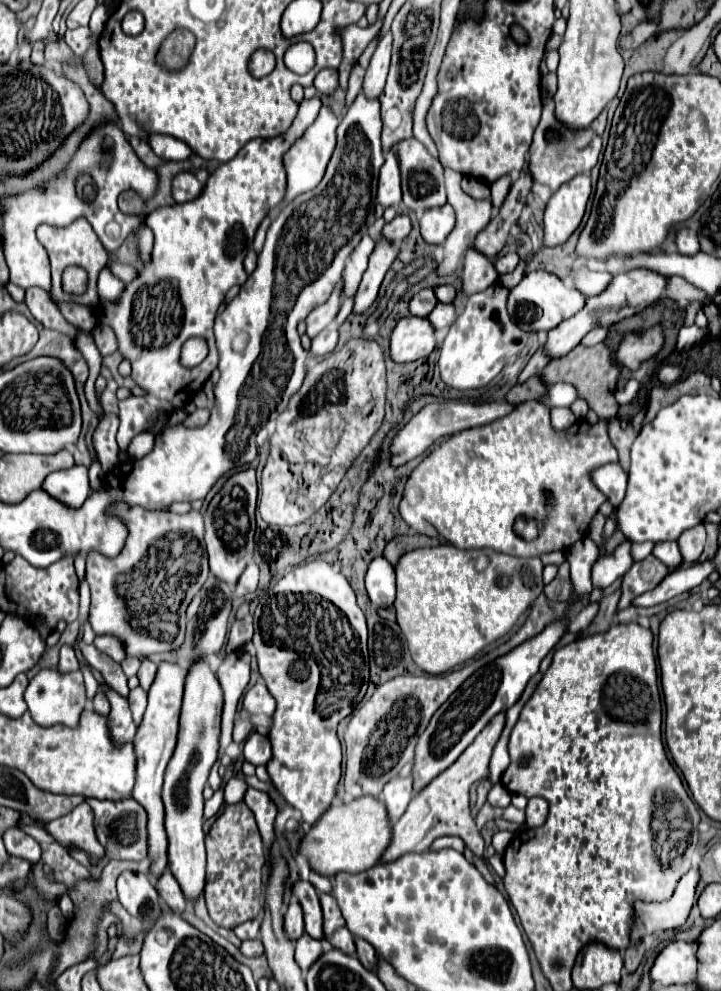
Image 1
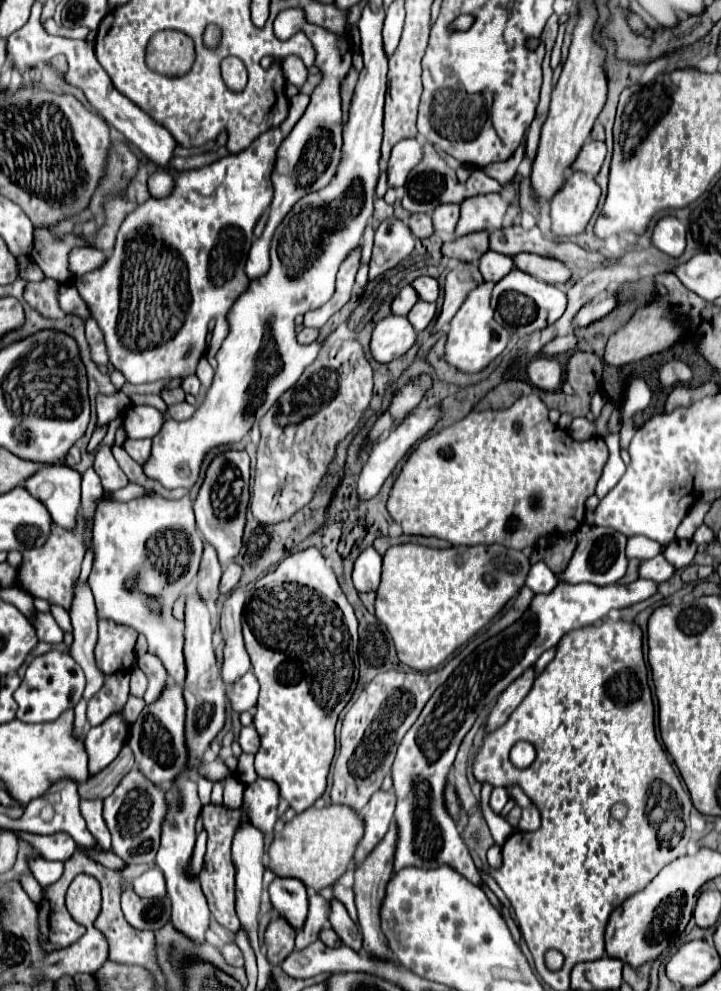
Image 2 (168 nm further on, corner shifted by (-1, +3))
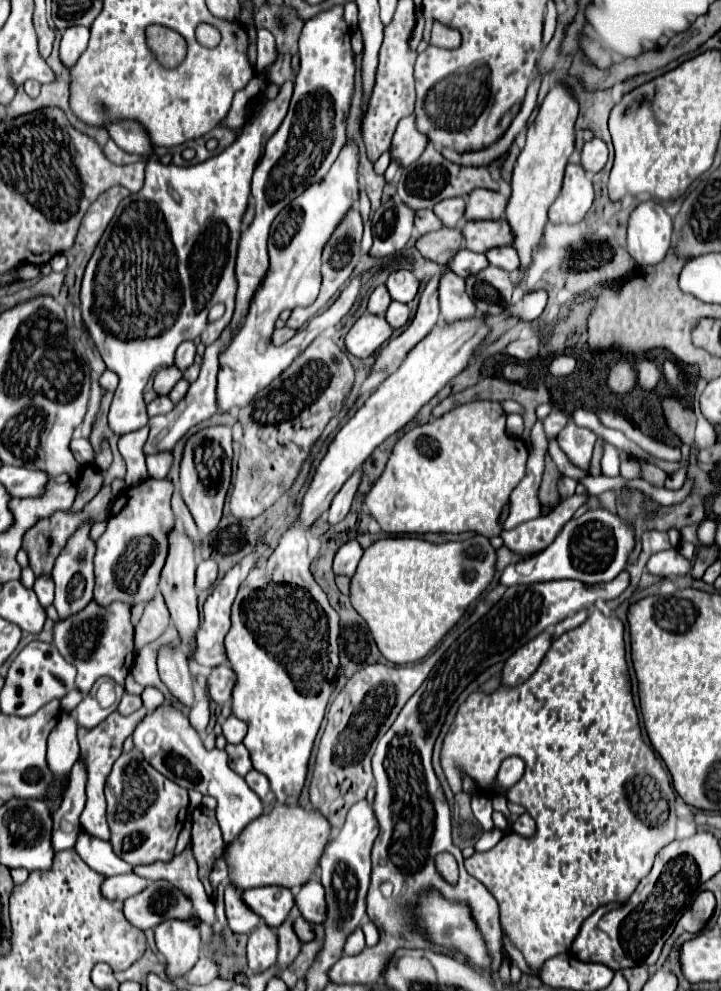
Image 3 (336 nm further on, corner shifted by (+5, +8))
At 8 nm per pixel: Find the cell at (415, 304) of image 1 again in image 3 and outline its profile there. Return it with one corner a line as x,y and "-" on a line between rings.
378,286
378,288
372,292
370,300
368,300
368,312
380,316
380,314
384,314
384,310
388,308
390,302
392,302
392,300
388,298
388,290
384,290
384,286

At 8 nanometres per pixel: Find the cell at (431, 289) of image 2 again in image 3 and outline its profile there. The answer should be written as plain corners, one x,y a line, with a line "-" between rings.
396,270
386,280
386,288
388,288
390,298
394,302
402,302
402,304
408,304
414,300
418,286
420,286
420,282
408,270

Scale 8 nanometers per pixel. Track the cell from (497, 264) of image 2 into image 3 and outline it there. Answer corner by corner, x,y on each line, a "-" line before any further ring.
460,248
460,252
456,252
456,256
448,262
448,268
462,278
466,278
468,274
478,274
486,266
488,266
488,260
484,258
484,254
476,254
464,248

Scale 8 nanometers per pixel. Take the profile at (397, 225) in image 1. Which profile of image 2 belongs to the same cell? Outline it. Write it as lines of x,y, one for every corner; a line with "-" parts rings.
410,215
408,227
416,237
430,237
434,233
432,229
432,219
428,215

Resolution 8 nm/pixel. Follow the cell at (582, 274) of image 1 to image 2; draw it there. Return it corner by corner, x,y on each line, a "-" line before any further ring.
522,253
516,255
516,265
518,269
534,275
536,279
554,283
558,287
564,287
572,281
572,271
566,265
562,265
558,259
550,259
534,253

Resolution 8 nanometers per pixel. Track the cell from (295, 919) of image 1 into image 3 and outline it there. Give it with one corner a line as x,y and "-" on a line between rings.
260,924
248,936
246,958
248,958
248,968
254,974
268,970
276,962
276,932
272,928

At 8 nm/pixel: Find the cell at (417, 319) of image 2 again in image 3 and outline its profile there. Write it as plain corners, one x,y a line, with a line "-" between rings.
392,302
384,314
386,322
392,326
392,328
402,328
406,322
408,322
408,316
410,316
410,308
402,302

